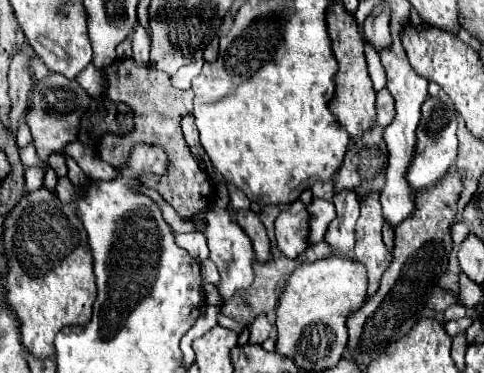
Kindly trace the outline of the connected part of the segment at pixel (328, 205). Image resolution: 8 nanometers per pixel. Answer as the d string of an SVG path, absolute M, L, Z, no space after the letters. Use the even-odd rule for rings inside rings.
M314 199L312 205L308 205L310 213L310 243L320 243L326 235L326 227L332 223L336 211L334 203L326 199Z

